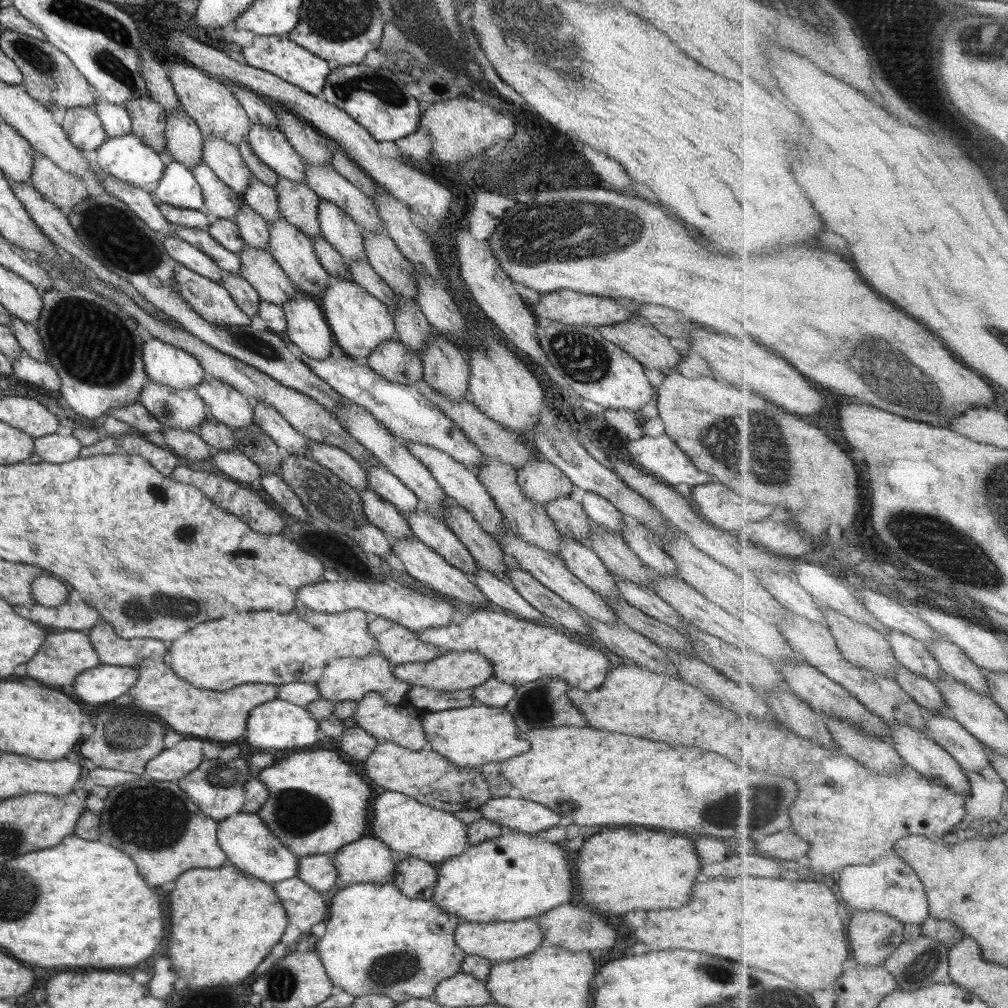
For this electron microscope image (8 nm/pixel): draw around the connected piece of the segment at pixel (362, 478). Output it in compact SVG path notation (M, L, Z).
M311 441L308 457L314 459L320 466L328 468L342 481L347 482L352 489L359 491L368 488L368 474L365 467L342 449Z

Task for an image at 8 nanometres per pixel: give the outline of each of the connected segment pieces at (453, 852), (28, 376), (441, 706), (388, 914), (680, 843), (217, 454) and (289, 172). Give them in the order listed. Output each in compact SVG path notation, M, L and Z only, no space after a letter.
M385 791L374 800L372 812L372 837L392 849L400 859L416 857L421 861L438 865L450 857L460 855L469 847L467 824L453 813L437 810L419 803L405 794Z
M26 352L20 353L20 357L12 359L12 368L14 368L14 376L20 382L28 382L34 386L42 386L45 393L59 395L60 393L60 377L57 370L48 362L34 360Z
M422 686L412 687L407 693L406 702L410 702L416 709L426 712L440 712L454 708L467 708L479 706L477 698L473 696L474 690L458 690L456 692L441 692L429 690Z
M393 881L384 884L360 883L343 886L331 901L330 912L328 912L328 916L326 916L325 923L325 935L318 939L315 951L318 953L318 957L320 957L320 962L324 965L328 977L332 979L332 984L336 986L336 990L344 989L348 994L352 994L354 998L369 994L381 994L392 998L392 1001L398 1004L411 998L430 999L439 982L460 972L460 964L462 964L464 958L466 958L466 954L456 945L456 939L454 939L454 930L456 930L456 926L461 923L460 917L454 913L444 912L444 909L440 909L434 901L406 897Z
M616 828L610 832L600 832L592 838L586 840L584 848L578 852L578 860L576 860L576 868L573 868L574 880L576 877L577 886L576 894L580 894L578 890L582 888L582 904L590 904L594 913L598 914L624 914L624 912L632 912L632 910L662 910L662 908L680 908L688 904L688 898L692 898L692 886L696 882L696 874L700 872L700 858L698 852L694 848L694 842L690 838L684 838L680 834L672 834L672 832L654 832L654 830L644 830L644 828Z
M237 448L230 449L230 451L216 450L211 456L210 462L226 477L243 486L256 486L263 473L254 461L242 454Z
M250 123L247 137L252 151L278 176L306 183L306 163L280 129Z

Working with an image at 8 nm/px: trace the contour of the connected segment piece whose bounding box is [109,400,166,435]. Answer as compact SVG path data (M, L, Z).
M139 400L131 405L122 405L112 409L109 415L122 420L122 422L126 422L131 427L132 432L141 435L149 432L164 432L164 429L166 429L158 419L154 418L146 410L146 407Z

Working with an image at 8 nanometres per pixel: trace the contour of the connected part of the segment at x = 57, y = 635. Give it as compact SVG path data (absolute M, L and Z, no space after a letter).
M51 630L44 638L44 644L40 646L38 654L26 662L28 677L54 688L74 685L75 679L85 670L96 668L100 665L100 657L90 642L90 637L82 631L75 630L58 631Z

